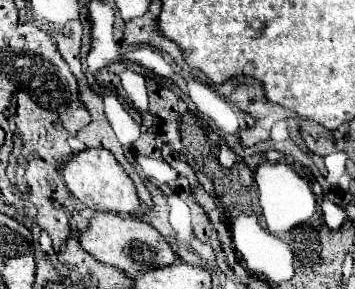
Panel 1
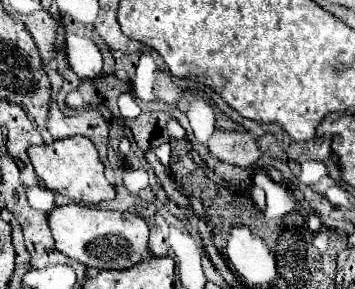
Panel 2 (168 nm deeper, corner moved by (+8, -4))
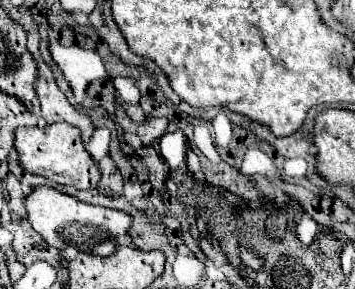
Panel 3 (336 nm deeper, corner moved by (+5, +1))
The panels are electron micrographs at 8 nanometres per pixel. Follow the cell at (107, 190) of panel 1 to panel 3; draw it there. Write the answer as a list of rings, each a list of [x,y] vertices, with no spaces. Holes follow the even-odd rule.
[[[55,122],[47,124],[45,128],[39,126],[21,126],[15,130],[15,150],[19,154],[19,164],[23,170],[31,174],[45,176],[47,180],[63,186],[73,186],[77,190],[89,190],[97,186],[101,174],[85,150],[81,142],[81,134],[75,126],[65,124],[65,122]]]

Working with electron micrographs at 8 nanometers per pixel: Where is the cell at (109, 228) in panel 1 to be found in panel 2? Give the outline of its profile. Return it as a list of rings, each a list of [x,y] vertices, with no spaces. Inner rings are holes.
[[[84,205],[56,207],[48,215],[48,223],[56,241],[56,249],[64,255],[96,269],[128,269],[148,257],[148,225],[144,219],[118,211],[102,211]]]

